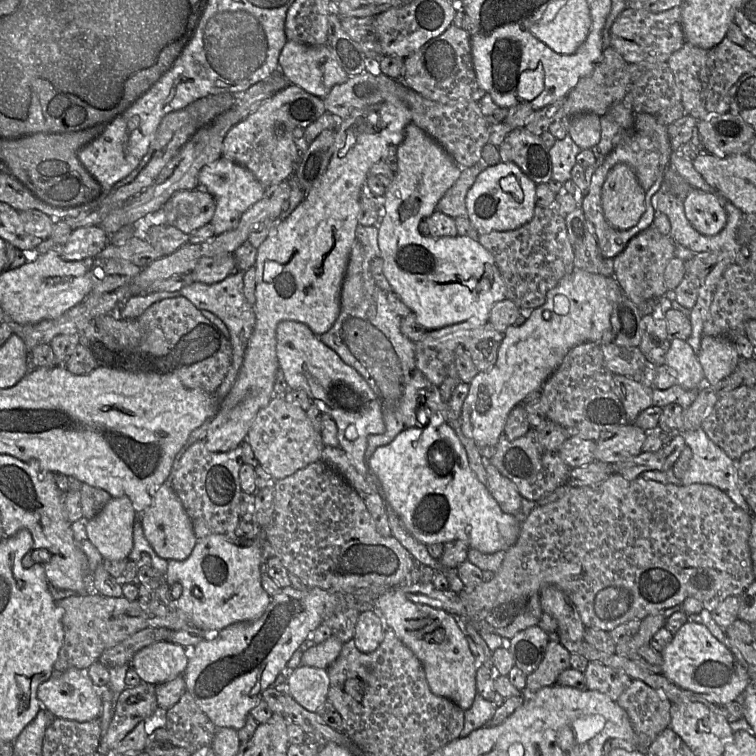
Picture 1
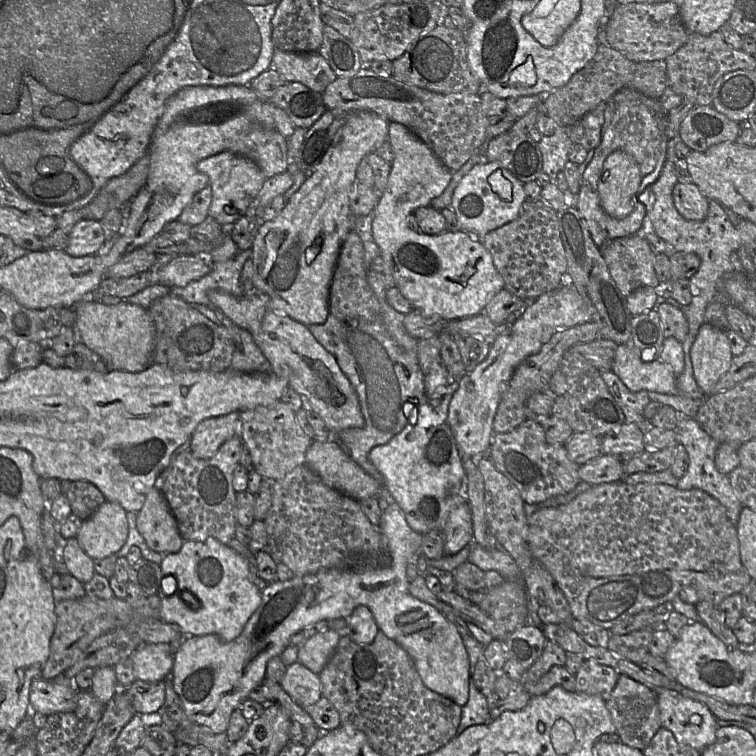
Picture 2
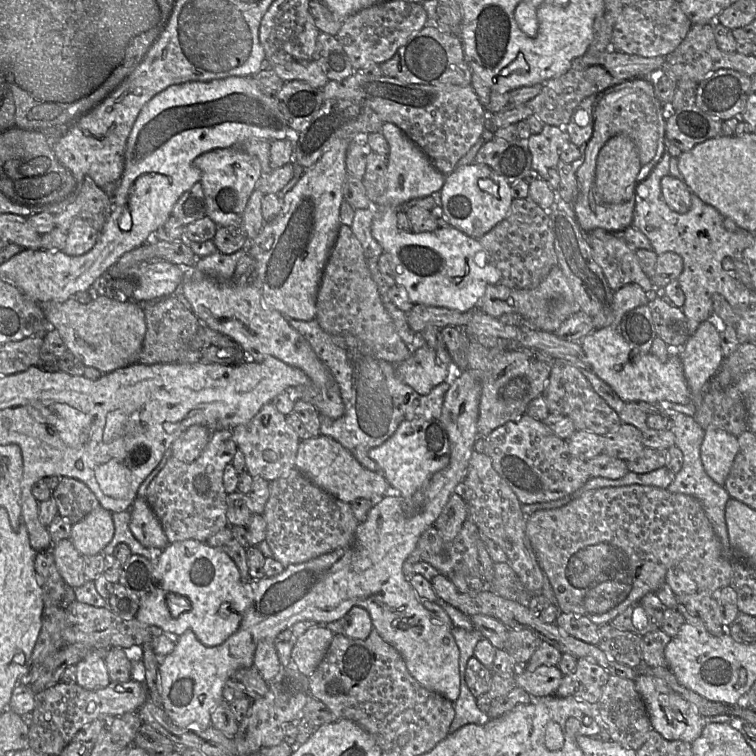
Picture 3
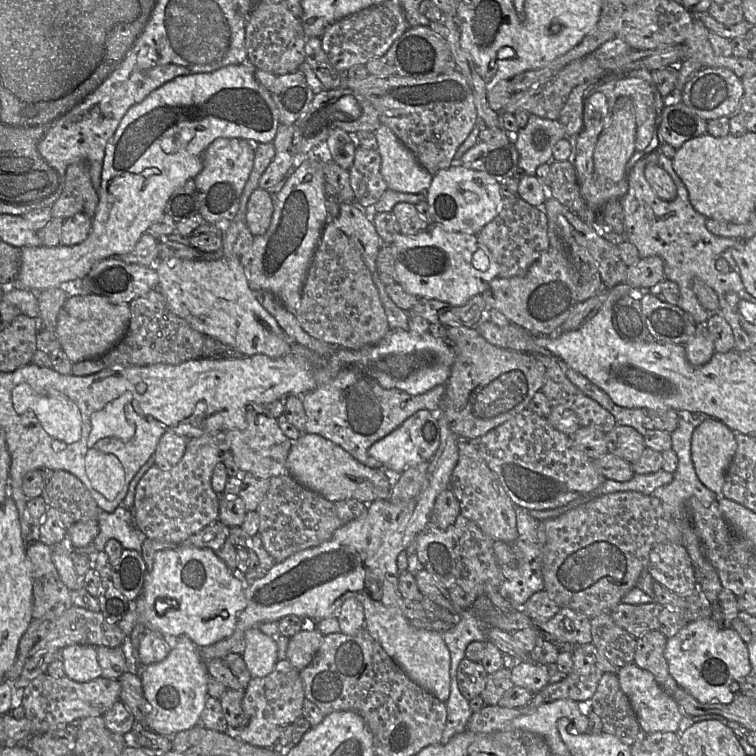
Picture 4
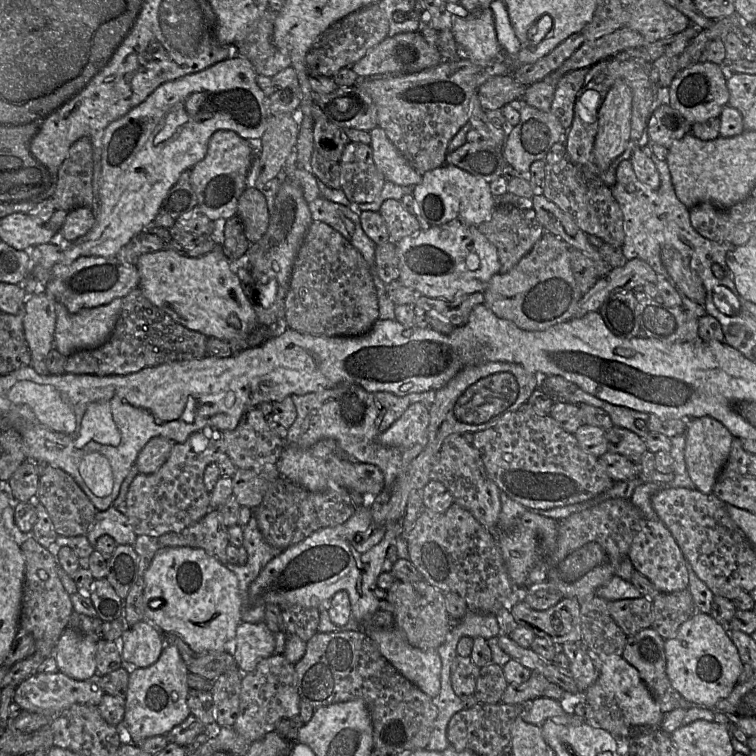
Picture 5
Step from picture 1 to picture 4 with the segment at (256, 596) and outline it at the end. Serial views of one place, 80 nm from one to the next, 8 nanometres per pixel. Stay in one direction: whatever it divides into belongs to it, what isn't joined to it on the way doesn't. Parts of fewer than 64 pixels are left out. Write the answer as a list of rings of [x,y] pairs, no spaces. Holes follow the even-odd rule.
[[[191,544],[160,550],[156,553],[153,568],[146,575],[141,596],[133,603],[132,610],[117,624],[129,636],[137,623],[162,635],[189,637],[197,646],[211,646],[230,637],[236,629],[239,614],[246,607],[245,589],[247,583],[236,577],[230,568],[209,548]]]

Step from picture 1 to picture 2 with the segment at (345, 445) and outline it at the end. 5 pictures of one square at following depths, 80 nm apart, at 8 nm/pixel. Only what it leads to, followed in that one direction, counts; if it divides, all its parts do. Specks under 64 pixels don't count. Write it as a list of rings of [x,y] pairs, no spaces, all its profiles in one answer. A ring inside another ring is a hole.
[[[254,289],[241,297],[212,291],[208,293],[208,298],[210,306],[220,317],[230,320],[251,334],[274,374],[288,379],[289,385],[304,398],[306,406],[324,420],[332,438],[344,429],[364,426],[364,418],[352,384],[335,357],[315,339],[308,326],[273,311],[269,307],[267,296]]]

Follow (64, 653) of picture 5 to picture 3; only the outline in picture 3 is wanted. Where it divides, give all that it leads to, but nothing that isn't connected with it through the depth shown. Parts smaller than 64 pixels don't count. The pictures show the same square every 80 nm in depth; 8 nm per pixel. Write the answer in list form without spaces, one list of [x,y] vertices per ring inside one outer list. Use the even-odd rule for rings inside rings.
[[[90,652],[75,665],[75,683],[87,690],[99,690],[112,681],[104,661],[104,654]]]

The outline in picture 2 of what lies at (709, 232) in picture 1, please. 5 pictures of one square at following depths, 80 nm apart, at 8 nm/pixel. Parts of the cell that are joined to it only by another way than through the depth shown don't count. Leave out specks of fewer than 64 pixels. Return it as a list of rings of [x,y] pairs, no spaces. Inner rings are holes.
[[[678,182],[673,188],[673,201],[686,219],[702,221],[707,216],[709,199],[692,182]]]

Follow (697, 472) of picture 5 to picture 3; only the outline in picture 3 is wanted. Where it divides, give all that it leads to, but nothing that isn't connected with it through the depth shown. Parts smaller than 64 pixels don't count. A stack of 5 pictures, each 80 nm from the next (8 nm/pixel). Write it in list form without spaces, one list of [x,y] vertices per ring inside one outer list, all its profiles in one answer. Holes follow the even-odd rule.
[[[707,430],[701,445],[703,467],[717,484],[723,486],[738,453],[738,439],[721,430]]]

